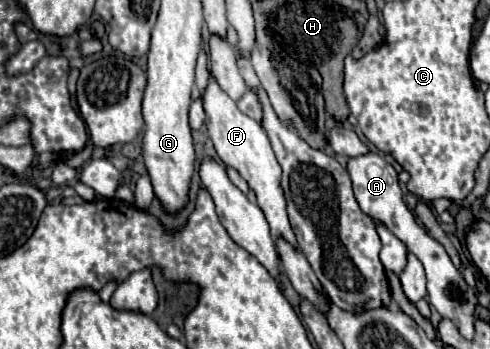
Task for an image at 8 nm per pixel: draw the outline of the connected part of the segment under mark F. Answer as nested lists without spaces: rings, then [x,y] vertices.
[[[209,76],[209,84],[201,98],[203,98],[203,110],[205,110],[205,126],[209,130],[209,136],[215,144],[219,158],[223,160],[225,166],[237,168],[239,174],[247,180],[249,188],[255,190],[257,204],[263,210],[263,214],[271,226],[271,236],[273,238],[283,236],[297,248],[295,234],[291,230],[287,210],[285,210],[283,190],[279,186],[279,162],[271,150],[271,142],[269,142],[267,134],[255,120],[251,120],[237,108],[237,102],[221,90],[221,86],[217,84],[217,80],[213,76]]]

